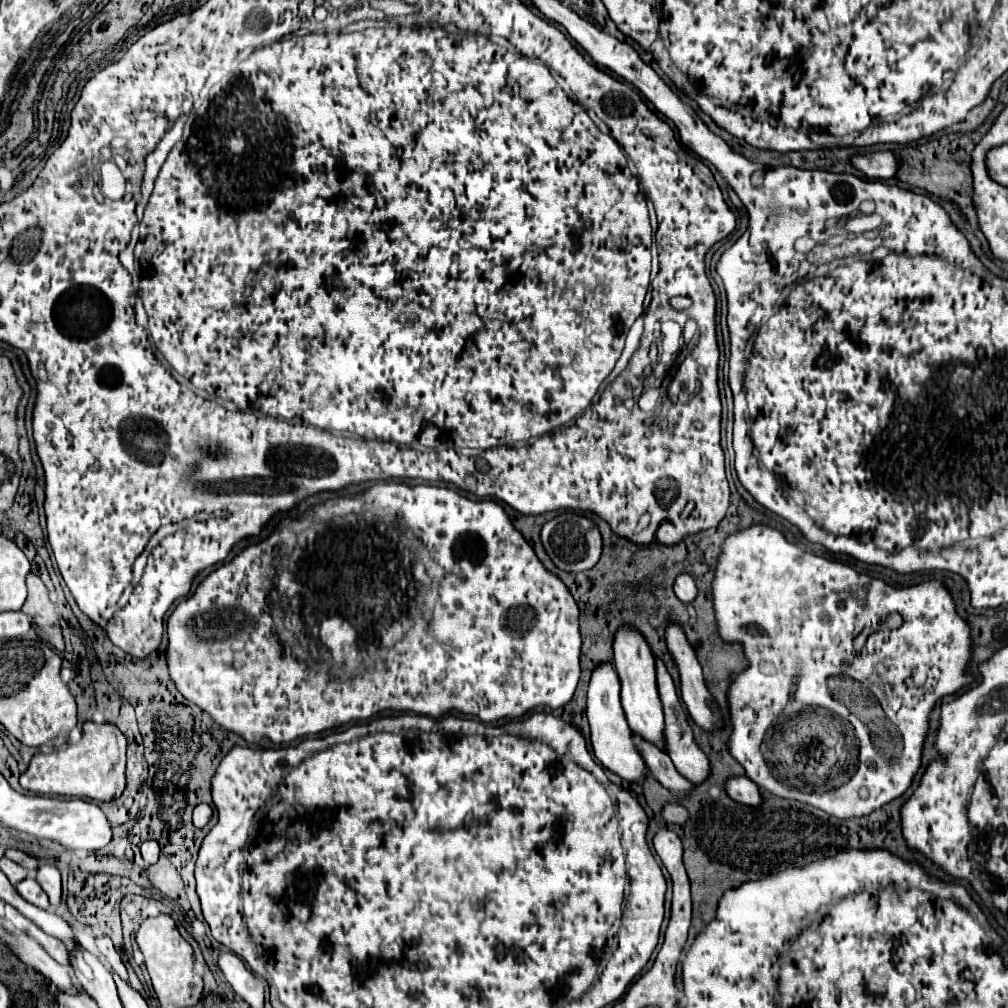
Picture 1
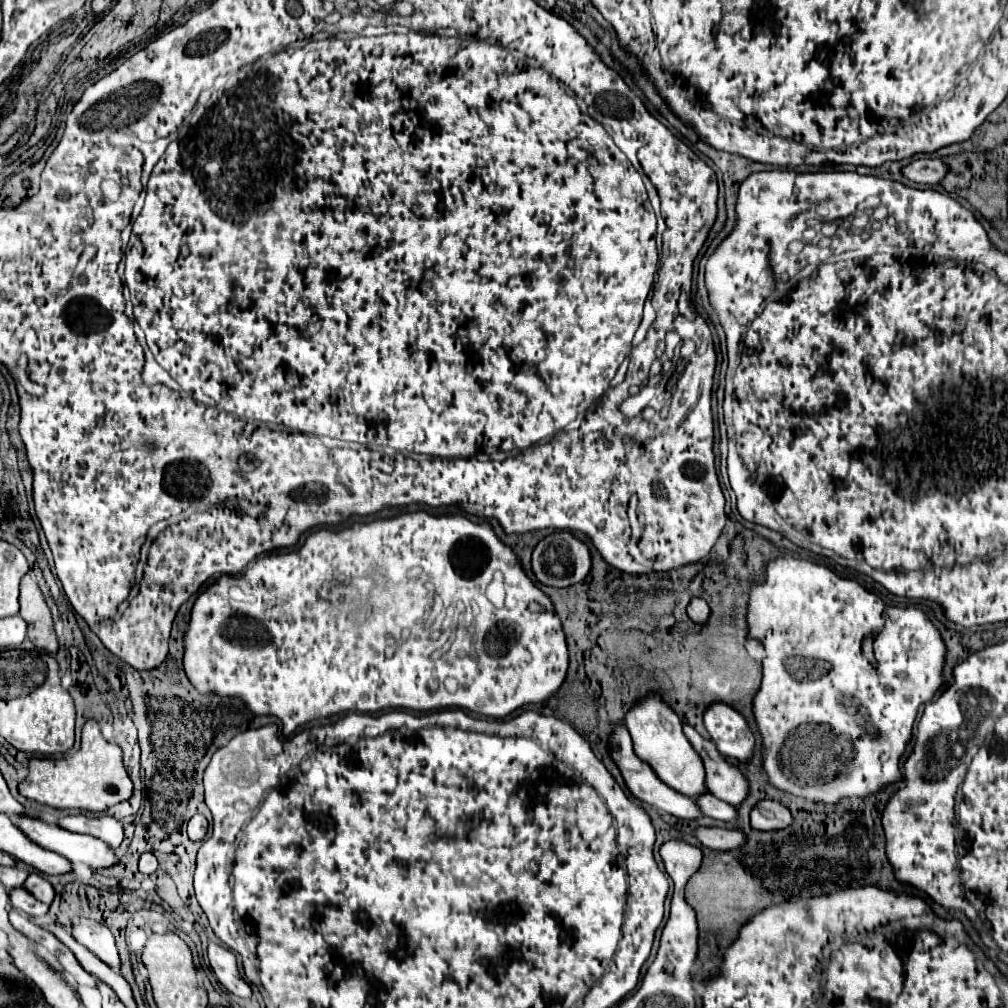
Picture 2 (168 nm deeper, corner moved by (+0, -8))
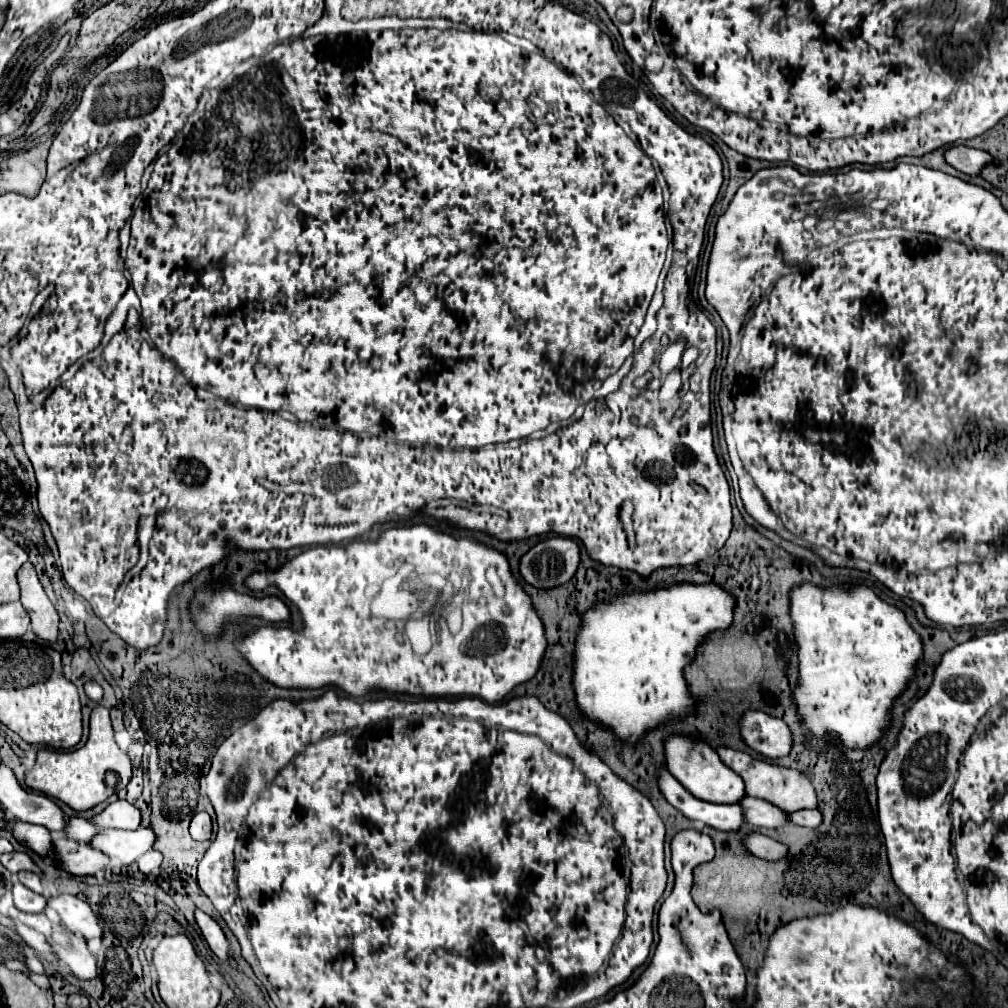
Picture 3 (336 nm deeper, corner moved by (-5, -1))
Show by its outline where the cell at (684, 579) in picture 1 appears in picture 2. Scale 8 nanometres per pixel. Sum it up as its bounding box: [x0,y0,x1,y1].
[688,599,710,623]

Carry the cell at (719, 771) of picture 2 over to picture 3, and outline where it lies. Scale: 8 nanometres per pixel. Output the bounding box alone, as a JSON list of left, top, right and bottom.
[717,746,817,812]

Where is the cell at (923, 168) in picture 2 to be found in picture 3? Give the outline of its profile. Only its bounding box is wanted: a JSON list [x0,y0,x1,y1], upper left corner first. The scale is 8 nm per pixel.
[943,146,993,176]

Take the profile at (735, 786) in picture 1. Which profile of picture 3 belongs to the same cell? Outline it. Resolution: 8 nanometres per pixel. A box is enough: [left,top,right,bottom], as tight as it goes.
[789,808,821,828]

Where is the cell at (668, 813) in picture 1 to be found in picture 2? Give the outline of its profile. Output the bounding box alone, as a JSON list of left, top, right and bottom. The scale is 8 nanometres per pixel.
[694,827,746,851]

